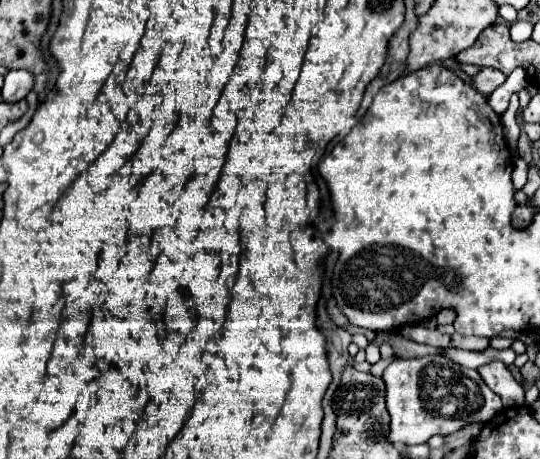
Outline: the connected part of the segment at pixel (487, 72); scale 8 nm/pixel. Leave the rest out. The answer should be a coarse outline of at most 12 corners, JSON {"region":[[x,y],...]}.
{"region":[[482,68],[474,76],[476,90],[492,94],[506,80],[506,74],[494,68]]}

